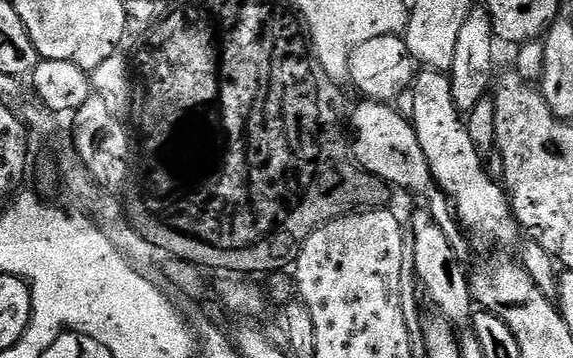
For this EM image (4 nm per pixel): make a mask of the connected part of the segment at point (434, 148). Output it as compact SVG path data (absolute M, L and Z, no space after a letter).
M422 69L413 79L411 89L415 96L415 116L412 120L415 136L423 147L423 156L431 168L437 187L449 197L461 229L466 235L477 238L498 238L505 242L519 234L517 219L500 185L493 183L485 171L483 155L471 144L471 136L462 111L457 109L451 96L448 73Z

